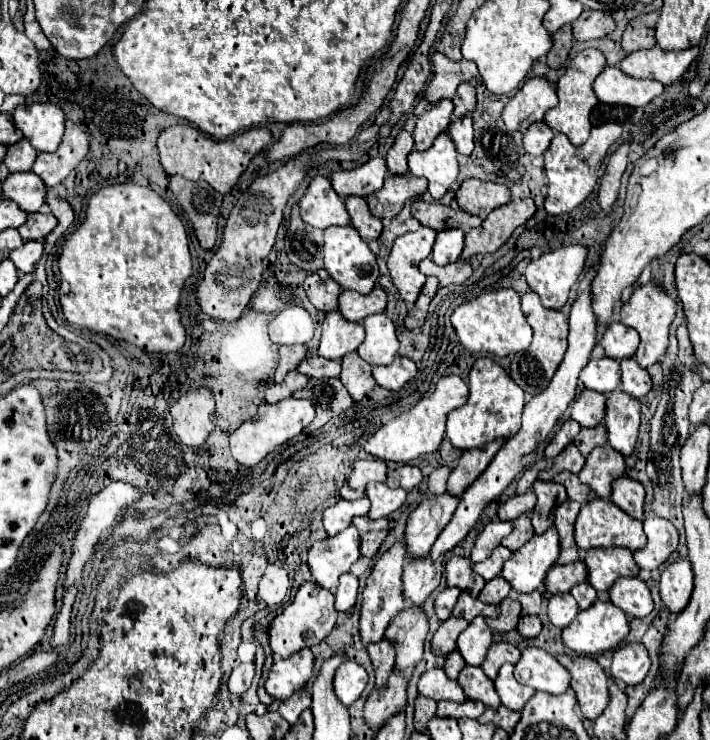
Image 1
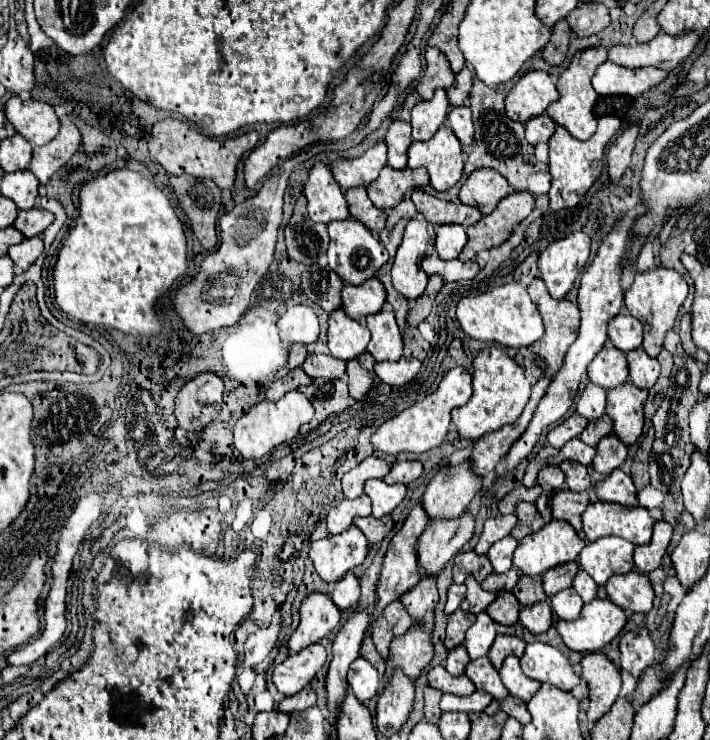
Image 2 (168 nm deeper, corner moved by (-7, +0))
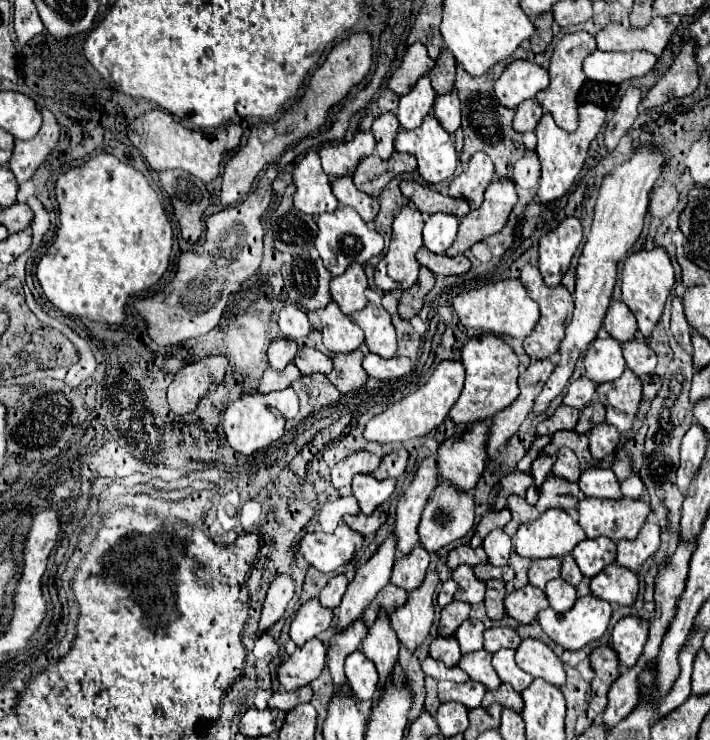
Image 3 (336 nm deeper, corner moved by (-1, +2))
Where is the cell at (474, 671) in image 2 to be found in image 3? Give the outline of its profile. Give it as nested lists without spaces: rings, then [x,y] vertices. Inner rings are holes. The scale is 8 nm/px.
[[[477,650],[477,652],[465,654],[465,656],[459,660],[459,666],[461,666],[475,682],[485,684],[489,690],[495,690],[495,688],[501,684],[497,672],[495,672],[493,666],[491,666],[491,652]]]

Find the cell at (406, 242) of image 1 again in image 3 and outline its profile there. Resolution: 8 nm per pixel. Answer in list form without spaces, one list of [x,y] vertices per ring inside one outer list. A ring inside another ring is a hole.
[[[403,206],[391,226],[391,244],[389,244],[385,256],[381,258],[381,262],[375,266],[375,286],[377,288],[381,288],[381,290],[407,290],[415,284],[417,272],[419,272],[415,252],[423,246],[421,228],[423,228],[423,214],[413,206]]]

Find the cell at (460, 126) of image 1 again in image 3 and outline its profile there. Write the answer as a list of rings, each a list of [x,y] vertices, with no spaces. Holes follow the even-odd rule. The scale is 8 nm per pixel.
[[[449,92],[447,96],[437,96],[433,102],[433,116],[439,120],[439,124],[453,134],[459,126],[461,126],[461,104],[459,98],[453,92]]]

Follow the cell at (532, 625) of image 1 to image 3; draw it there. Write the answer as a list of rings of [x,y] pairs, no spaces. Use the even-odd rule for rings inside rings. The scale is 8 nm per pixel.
[[[527,584],[527,586],[517,588],[511,594],[507,594],[503,600],[503,606],[505,606],[507,616],[515,618],[521,624],[529,624],[537,618],[539,610],[549,608],[549,602],[547,602],[547,596],[543,590]]]

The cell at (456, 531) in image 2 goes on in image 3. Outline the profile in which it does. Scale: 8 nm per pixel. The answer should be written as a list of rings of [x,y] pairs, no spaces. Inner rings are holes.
[[[445,480],[439,482],[437,488],[433,490],[433,496],[429,498],[429,502],[423,510],[423,518],[421,518],[421,524],[419,524],[419,538],[421,538],[423,548],[427,552],[437,552],[441,546],[463,538],[473,528],[473,520],[475,520],[473,494],[459,490],[457,486],[445,482]]]

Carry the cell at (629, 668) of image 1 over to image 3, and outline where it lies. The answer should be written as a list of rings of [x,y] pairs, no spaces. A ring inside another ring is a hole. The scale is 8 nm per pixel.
[[[625,616],[613,628],[613,648],[619,654],[619,662],[625,668],[637,664],[637,656],[641,656],[647,642],[649,622],[639,616]]]

